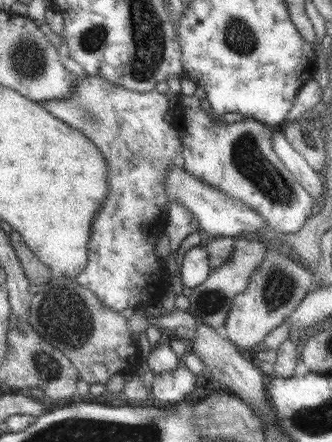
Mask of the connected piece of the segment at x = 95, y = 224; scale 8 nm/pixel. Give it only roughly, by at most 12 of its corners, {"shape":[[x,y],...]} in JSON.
{"shape":[[105,78],[40,102],[106,161],[75,281],[106,308],[168,290],[154,254],[182,143],[168,94]]}

